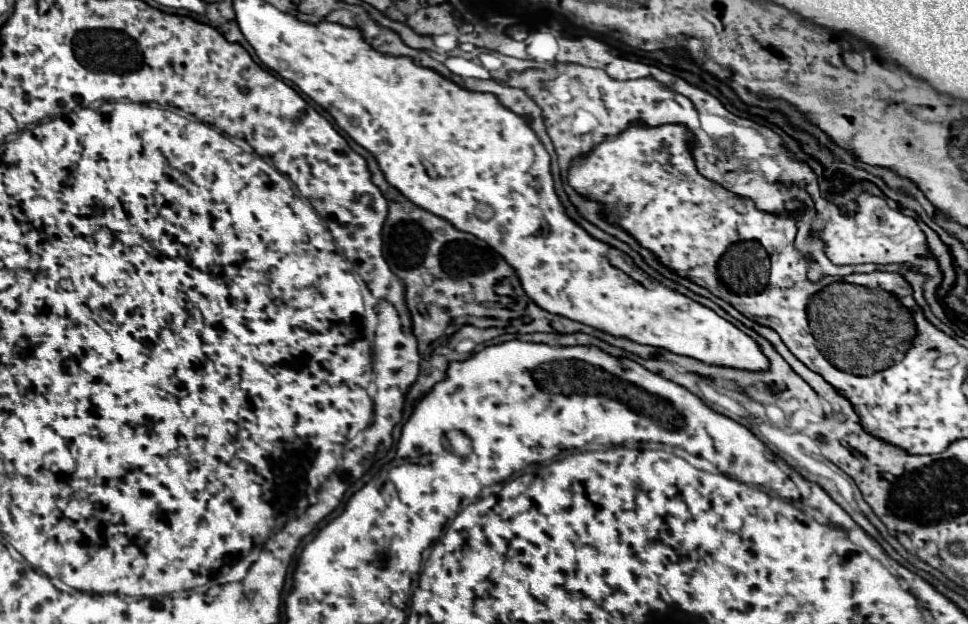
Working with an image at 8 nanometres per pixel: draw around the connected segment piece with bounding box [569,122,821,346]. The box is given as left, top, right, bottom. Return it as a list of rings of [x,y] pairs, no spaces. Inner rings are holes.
[[[631,122],[615,138],[607,138],[589,154],[575,158],[569,168],[569,184],[605,204],[611,222],[631,232],[663,264],[691,276],[693,282],[731,302],[745,316],[775,328],[783,342],[791,346],[791,342],[797,342],[797,334],[809,334],[807,304],[821,290],[821,280],[811,282],[807,278],[809,256],[793,246],[797,236],[793,214],[803,204],[797,200],[785,202],[787,214],[759,210],[751,200],[699,174],[691,156],[693,142],[691,130],[683,124],[649,126]],[[737,242],[759,242],[767,252],[767,278],[757,286],[729,288],[719,276],[719,260]]]

